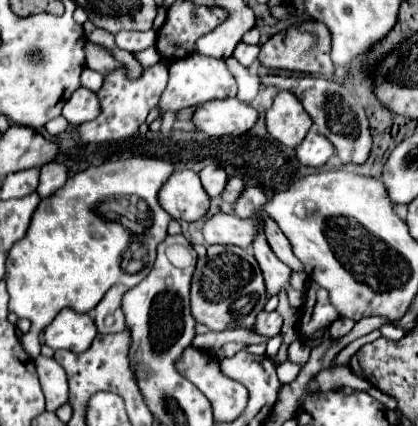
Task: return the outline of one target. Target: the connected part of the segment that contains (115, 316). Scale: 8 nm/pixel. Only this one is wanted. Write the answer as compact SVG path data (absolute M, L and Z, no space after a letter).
M124 285L110 287L104 299L94 309L94 321L98 327L98 333L118 333L124 329L126 317L122 311L122 297L128 291Z

